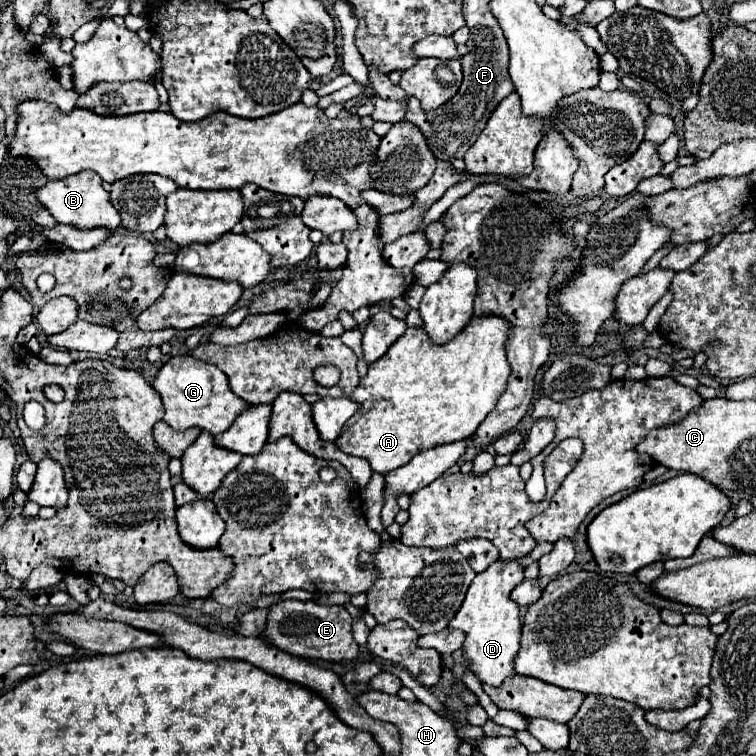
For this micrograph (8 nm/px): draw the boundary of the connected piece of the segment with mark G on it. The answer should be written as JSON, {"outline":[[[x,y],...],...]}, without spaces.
{"outline":[[[172,356],[156,374],[152,388],[160,394],[164,404],[164,422],[170,424],[174,430],[186,430],[186,428],[200,428],[212,436],[228,430],[236,416],[248,408],[248,404],[234,396],[230,392],[230,386],[226,384],[226,374],[220,372],[220,368],[194,360],[192,356]]]}

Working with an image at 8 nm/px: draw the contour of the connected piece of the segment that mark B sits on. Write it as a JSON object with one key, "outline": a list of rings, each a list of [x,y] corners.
{"outline":[[[84,170],[70,178],[48,182],[36,192],[36,200],[54,216],[58,224],[70,224],[82,230],[90,230],[90,228],[116,230],[120,226],[120,216],[116,208],[112,208],[108,192],[102,188],[102,178],[92,170]]]}

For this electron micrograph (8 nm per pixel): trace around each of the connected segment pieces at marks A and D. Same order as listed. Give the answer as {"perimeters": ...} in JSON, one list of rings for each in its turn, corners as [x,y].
{"perimeters":[[[[474,316],[468,328],[464,328],[454,340],[444,346],[434,346],[424,328],[408,328],[406,334],[388,348],[386,356],[368,366],[368,374],[352,392],[350,398],[360,404],[360,412],[346,422],[340,438],[336,440],[336,448],[368,460],[374,472],[386,474],[408,464],[422,450],[470,438],[506,390],[506,380],[510,376],[504,350],[506,332],[510,332],[510,326],[504,324],[502,318]]],[[[496,560],[486,572],[476,574],[462,608],[450,622],[450,628],[458,628],[466,636],[466,642],[462,644],[466,670],[470,670],[482,684],[488,686],[500,686],[504,678],[516,674],[512,660],[520,650],[522,622],[518,616],[518,604],[510,600],[510,592],[524,580],[522,572],[524,568],[516,560],[510,560],[506,564],[502,564],[502,560]]]]}

